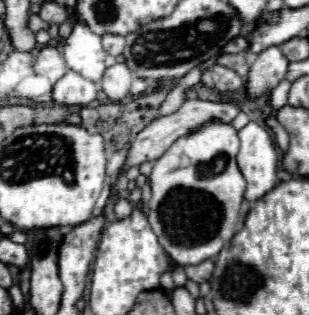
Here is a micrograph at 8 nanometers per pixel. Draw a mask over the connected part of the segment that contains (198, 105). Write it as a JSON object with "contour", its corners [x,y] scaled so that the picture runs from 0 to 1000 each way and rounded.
{"contour":[[[595,317],[595,330],[563,356],[563,362],[544,362],[544,368],[518,368],[505,381],[492,381],[460,419],[447,419],[434,438],[427,438],[427,470],[414,483],[414,502],[408,502],[408,533],[414,527],[453,527],[460,514],[498,514],[511,508],[544,470],[550,457],[608,425],[608,419],[628,419],[634,406],[647,406],[647,394],[660,394],[660,381],[680,381],[680,375],[706,375],[706,381],[725,381],[725,387],[751,387],[764,375],[764,362],[777,356],[777,343],[757,330],[757,324],[680,324],[680,317]]]}

